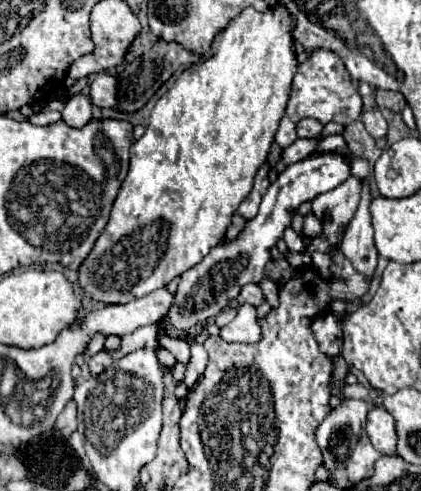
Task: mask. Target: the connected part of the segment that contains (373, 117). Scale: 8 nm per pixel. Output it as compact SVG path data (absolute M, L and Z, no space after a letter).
M379 109L365 111L365 113L361 115L361 121L363 121L363 125L365 125L367 133L369 133L373 139L387 137L389 129L387 129L387 123L385 123L385 119L383 119L383 115L381 115L381 111L379 111Z

